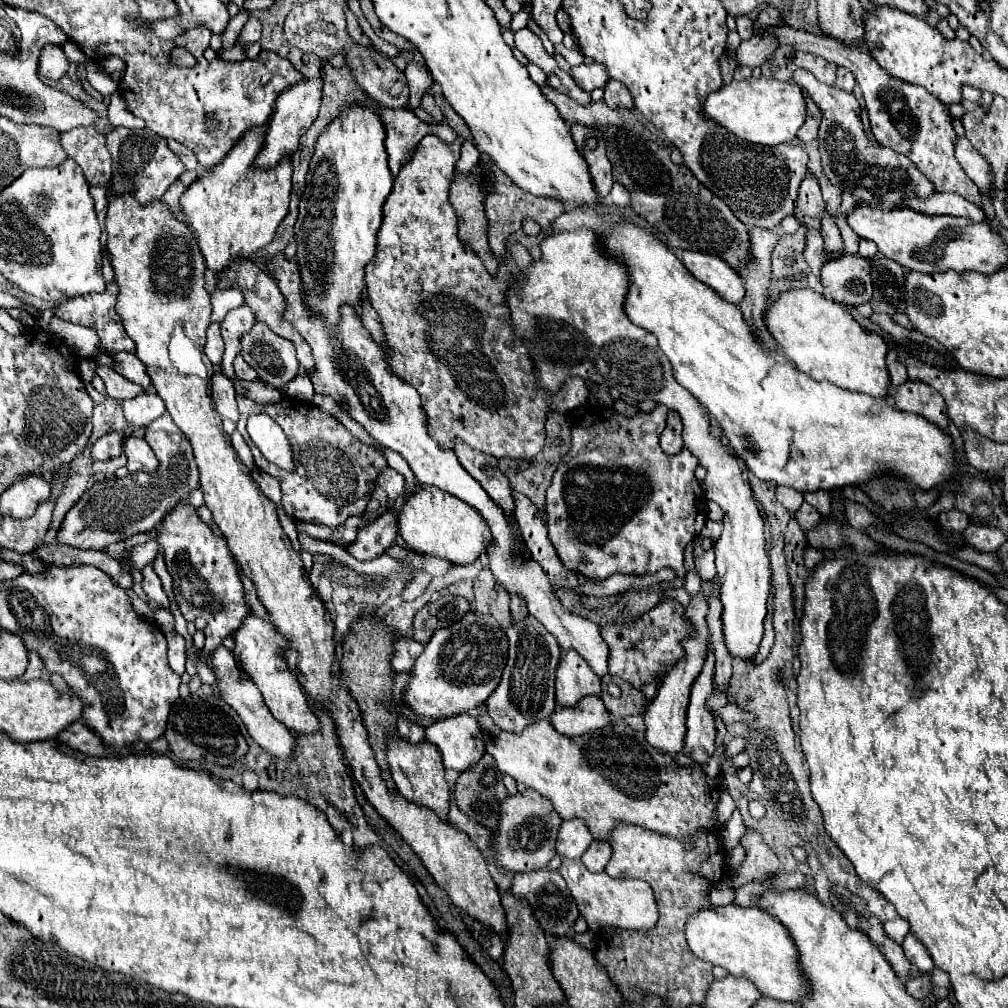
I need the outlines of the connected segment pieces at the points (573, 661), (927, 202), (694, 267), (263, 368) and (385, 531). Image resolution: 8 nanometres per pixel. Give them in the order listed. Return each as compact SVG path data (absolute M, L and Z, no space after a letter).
M566 651L560 657L556 671L556 701L574 707L586 695L600 695L600 679L592 673L588 663L576 653Z
M934 193L928 199L908 199L904 203L906 207L918 209L922 213L930 213L930 215L950 215L950 217L966 217L970 221L984 221L984 213L978 205L966 201L960 195L954 193Z
M684 251L682 261L698 281L712 287L722 299L734 305L742 301L744 281L722 257L702 251Z
M254 323L254 327L240 337L240 355L262 381L276 389L284 389L284 385L298 373L292 341L276 335L262 323Z
M382 513L378 519L364 525L358 531L358 537L352 544L346 546L346 551L358 559L358 561L368 561L376 559L388 549L390 545L396 543L396 515L394 513Z

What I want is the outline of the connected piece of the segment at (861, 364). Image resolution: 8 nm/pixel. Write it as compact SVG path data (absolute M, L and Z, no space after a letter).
M792 289L780 293L770 303L764 313L764 325L774 337L778 349L782 349L802 373L850 391L886 397L888 369L884 363L884 339L876 333L864 331L842 305L832 303L828 297L812 289Z

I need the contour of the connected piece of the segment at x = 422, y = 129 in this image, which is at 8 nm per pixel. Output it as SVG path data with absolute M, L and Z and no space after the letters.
M370 99L356 101L360 107L374 109L386 129L386 153L388 153L388 167L392 173L398 173L402 163L410 157L412 149L418 145L418 141L428 135L428 123L420 121L414 111L410 109L390 109L378 103L372 103Z

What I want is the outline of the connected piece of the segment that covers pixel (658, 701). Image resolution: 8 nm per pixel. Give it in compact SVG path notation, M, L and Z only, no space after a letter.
M702 593L694 595L688 609L686 609L686 617L692 621L696 635L692 639L684 641L684 651L686 657L660 681L658 693L652 699L652 703L648 705L646 713L644 713L644 723L646 723L646 741L658 749L660 753L666 753L668 757L676 759L682 749L684 749L684 737L686 737L686 707L688 707L688 699L690 699L690 687L694 683L694 677L700 673L702 663L704 663L704 653L706 653L706 633L708 633L708 625L706 625L706 613L708 613L708 605L702 599Z

